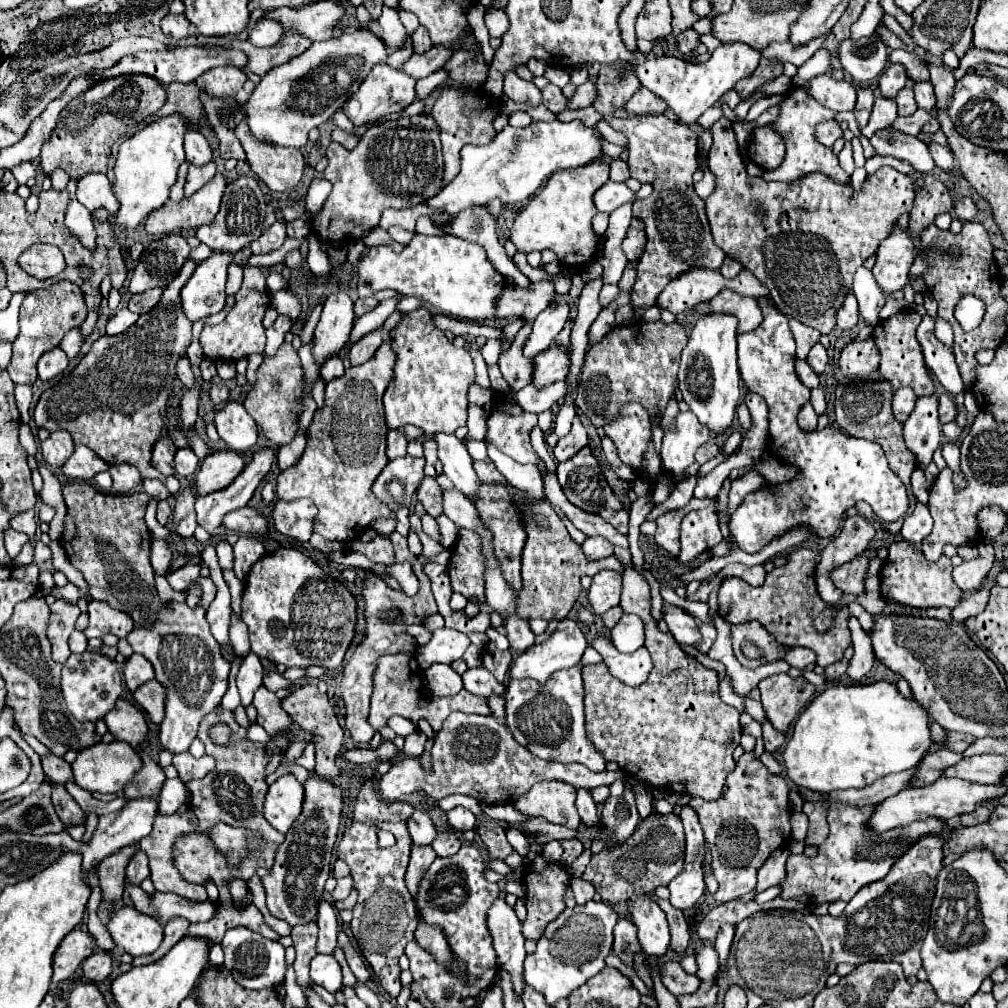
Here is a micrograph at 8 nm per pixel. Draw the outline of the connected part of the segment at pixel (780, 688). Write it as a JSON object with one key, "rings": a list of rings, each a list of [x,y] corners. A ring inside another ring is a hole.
{"rings":[[[786,673],[770,675],[758,685],[762,693],[762,705],[770,723],[786,733],[790,723],[800,715],[800,711],[814,697],[816,687],[810,685],[804,677],[792,679]]]}

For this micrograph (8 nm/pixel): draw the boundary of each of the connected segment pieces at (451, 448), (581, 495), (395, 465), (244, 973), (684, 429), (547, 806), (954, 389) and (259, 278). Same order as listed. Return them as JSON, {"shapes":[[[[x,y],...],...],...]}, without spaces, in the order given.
{"shapes":[[[[438,433],[434,435],[438,443],[438,457],[444,465],[444,475],[454,483],[458,491],[462,491],[472,503],[476,503],[476,495],[480,489],[480,479],[472,467],[472,461],[468,461],[468,451],[462,445],[462,441],[456,435]]],[[[584,447],[568,461],[558,463],[556,473],[564,495],[576,507],[590,513],[598,513],[600,509],[622,509],[590,447]]],[[[410,455],[398,457],[394,461],[388,461],[388,465],[382,469],[378,479],[374,481],[374,495],[382,499],[394,511],[396,531],[400,535],[408,535],[410,521],[408,511],[414,503],[414,489],[418,489],[418,483],[424,479],[424,457],[416,459]]],[[[232,927],[222,939],[222,949],[226,955],[226,969],[232,977],[246,989],[276,989],[286,977],[286,949],[272,939],[262,937],[246,927]]],[[[678,413],[676,417],[676,433],[664,433],[660,457],[662,469],[668,477],[684,479],[686,469],[694,463],[696,449],[710,439],[710,431],[700,425],[694,413]]],[[[562,781],[536,783],[526,795],[514,801],[514,807],[528,817],[546,817],[548,821],[578,829],[580,817],[574,807],[576,789]]],[[[924,315],[920,325],[918,325],[918,333],[916,333],[920,345],[922,345],[922,353],[924,353],[924,361],[928,365],[928,369],[936,375],[936,379],[942,383],[942,387],[952,395],[960,395],[966,391],[966,385],[962,383],[960,371],[956,367],[952,349],[944,347],[936,337],[934,337],[934,319],[930,315]]],[[[246,267],[244,269],[244,283],[240,291],[236,293],[236,305],[230,309],[226,319],[218,325],[206,325],[200,335],[200,347],[204,357],[216,361],[216,359],[242,359],[252,353],[262,353],[266,345],[266,329],[262,325],[264,313],[270,305],[270,295],[266,289],[266,277],[268,269],[266,267]]]]}

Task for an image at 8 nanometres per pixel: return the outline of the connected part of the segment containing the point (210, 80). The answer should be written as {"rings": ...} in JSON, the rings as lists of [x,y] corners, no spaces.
{"rings":[[[216,67],[206,73],[202,73],[196,79],[196,85],[200,91],[216,97],[236,97],[236,93],[244,87],[246,75],[238,67]]]}

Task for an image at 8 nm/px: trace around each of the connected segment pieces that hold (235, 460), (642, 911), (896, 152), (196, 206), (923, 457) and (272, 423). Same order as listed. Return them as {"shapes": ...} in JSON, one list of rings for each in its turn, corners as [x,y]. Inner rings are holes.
{"shapes":[[[[230,449],[216,451],[214,455],[202,461],[196,473],[196,483],[194,483],[196,495],[208,495],[212,491],[228,487],[242,469],[244,469],[244,459],[238,453]]],[[[640,895],[628,901],[628,911],[638,927],[638,941],[648,955],[664,955],[670,945],[670,931],[664,911],[654,903],[652,895]]],[[[882,129],[870,137],[870,143],[878,155],[890,155],[894,159],[906,161],[918,173],[930,173],[934,169],[934,161],[928,153],[928,147],[918,137],[902,135],[894,129]]],[[[216,173],[194,195],[182,201],[170,199],[158,211],[150,213],[150,219],[144,223],[146,231],[152,235],[168,235],[176,229],[192,229],[210,223],[218,213],[226,183],[226,177],[222,173]]],[[[918,397],[914,411],[904,423],[906,447],[916,457],[916,467],[924,469],[932,463],[932,453],[940,445],[942,425],[938,427],[938,397]]],[[[284,343],[274,357],[264,357],[262,365],[256,371],[256,377],[258,381],[252,387],[252,391],[246,395],[244,407],[254,417],[254,421],[258,423],[258,427],[262,429],[262,433],[268,437],[272,445],[278,445],[278,447],[286,445],[294,439],[294,433],[296,433],[294,419],[300,411],[300,397],[302,397],[302,367],[300,367],[298,353],[292,349],[292,345]],[[274,379],[280,381],[278,391],[272,389]]]]}

